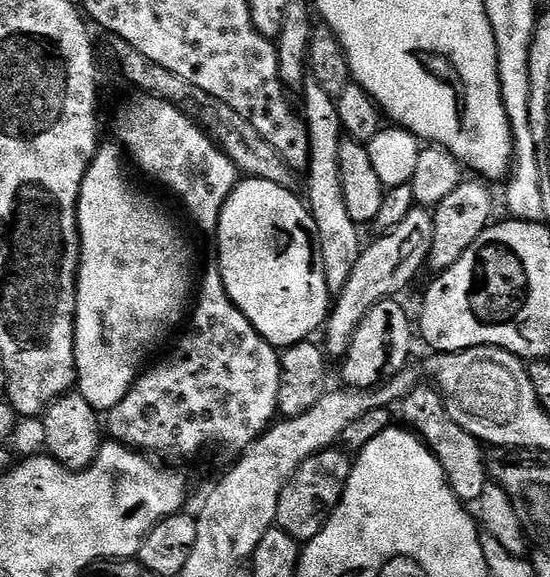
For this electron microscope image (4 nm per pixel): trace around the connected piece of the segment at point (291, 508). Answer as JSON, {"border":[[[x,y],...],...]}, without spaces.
{"border":[[[331,447],[309,457],[294,473],[294,477],[284,487],[278,504],[277,528],[283,529],[292,539],[305,543],[316,539],[326,526],[326,521],[334,513],[346,490],[350,478],[352,457],[349,452]]]}

